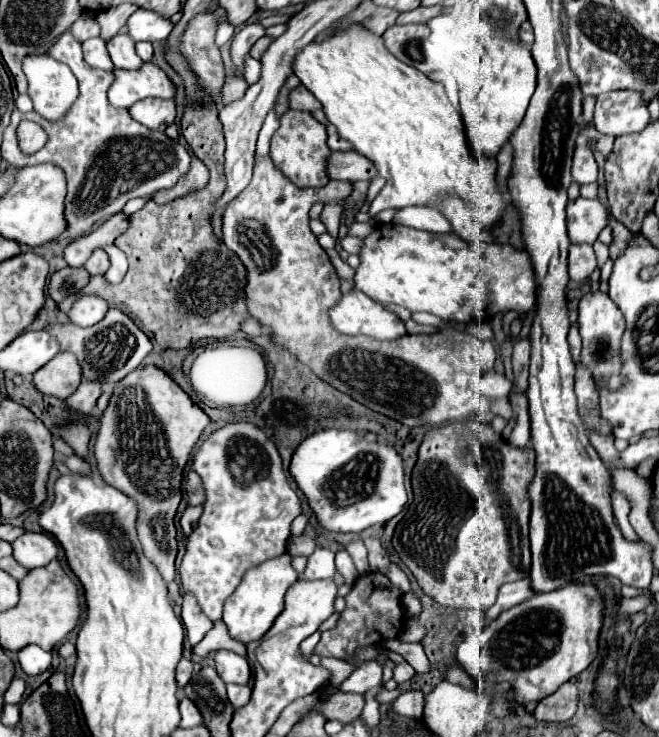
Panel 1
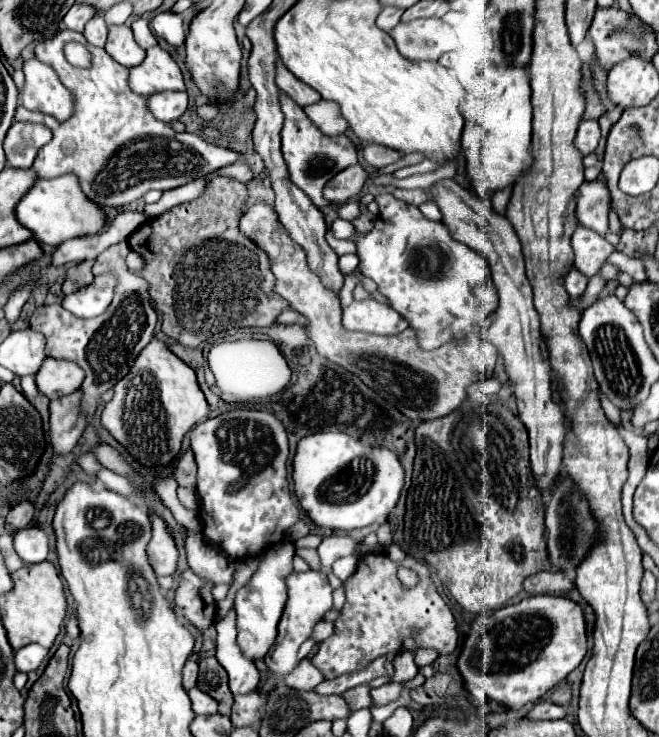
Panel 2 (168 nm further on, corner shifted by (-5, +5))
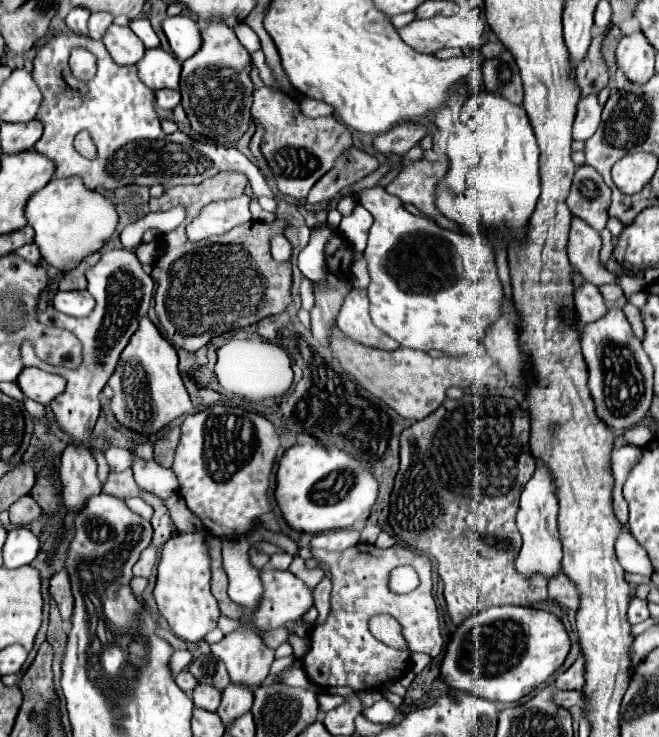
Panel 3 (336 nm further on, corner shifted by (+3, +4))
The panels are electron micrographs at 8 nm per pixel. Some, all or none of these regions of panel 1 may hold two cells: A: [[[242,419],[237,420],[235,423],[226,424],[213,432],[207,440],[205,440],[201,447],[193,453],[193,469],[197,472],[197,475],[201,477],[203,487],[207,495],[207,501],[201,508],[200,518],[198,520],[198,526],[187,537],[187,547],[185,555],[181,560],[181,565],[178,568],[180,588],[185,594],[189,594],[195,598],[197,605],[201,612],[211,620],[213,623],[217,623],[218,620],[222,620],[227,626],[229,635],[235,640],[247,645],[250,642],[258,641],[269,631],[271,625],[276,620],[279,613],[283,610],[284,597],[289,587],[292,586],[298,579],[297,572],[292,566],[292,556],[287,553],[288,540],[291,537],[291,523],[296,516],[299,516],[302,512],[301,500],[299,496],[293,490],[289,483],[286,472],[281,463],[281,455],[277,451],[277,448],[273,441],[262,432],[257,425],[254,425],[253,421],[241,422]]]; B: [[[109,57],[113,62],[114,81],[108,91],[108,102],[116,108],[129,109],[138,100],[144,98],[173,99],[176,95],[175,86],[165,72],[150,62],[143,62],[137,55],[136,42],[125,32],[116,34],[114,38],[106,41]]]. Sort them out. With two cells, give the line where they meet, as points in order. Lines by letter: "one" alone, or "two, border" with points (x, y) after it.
A: two, border (286, 553), (251, 566), (241, 576), (239, 583), (223, 602), (222, 619)
B: two, border (144, 63), (134, 69), (115, 69)

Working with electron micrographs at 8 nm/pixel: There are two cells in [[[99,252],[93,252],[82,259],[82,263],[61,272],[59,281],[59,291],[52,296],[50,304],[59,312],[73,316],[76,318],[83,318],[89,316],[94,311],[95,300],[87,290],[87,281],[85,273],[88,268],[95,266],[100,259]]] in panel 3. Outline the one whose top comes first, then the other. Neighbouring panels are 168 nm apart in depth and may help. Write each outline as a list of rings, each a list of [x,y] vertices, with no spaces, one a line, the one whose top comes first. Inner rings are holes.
[[[93,252],[82,259],[82,263],[78,264],[72,268],[72,270],[67,270],[67,272],[61,272],[59,281],[59,291],[71,291],[71,290],[84,290],[87,289],[87,281],[85,278],[85,273],[88,268],[95,266],[100,259],[99,252]]]
[[[87,289],[58,291],[52,296],[50,304],[67,316],[83,318],[94,311],[95,300]]]

